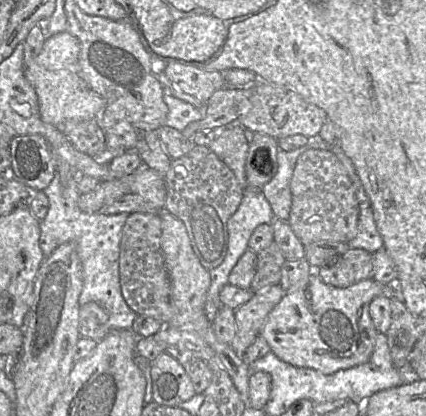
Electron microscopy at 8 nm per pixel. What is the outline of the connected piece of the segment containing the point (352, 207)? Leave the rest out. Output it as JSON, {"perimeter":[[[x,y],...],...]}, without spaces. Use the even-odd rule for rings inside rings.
{"perimeter":[[[310,149],[301,154],[290,180],[291,209],[287,223],[303,246],[318,241],[348,243],[357,234],[358,202],[347,172],[329,150]]]}

